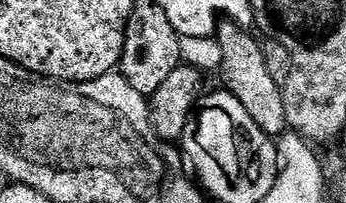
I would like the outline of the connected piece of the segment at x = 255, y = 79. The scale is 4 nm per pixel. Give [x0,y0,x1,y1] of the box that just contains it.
[214,21,289,137]

